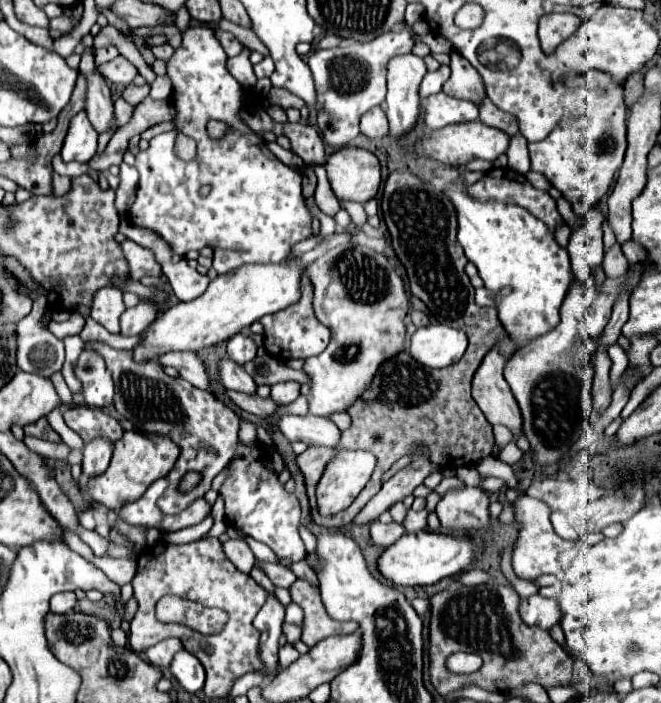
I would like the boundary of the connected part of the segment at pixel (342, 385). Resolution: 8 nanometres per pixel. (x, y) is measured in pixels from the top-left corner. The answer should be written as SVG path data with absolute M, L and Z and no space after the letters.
M353 242L341 244L307 266L305 274L315 286L315 316L329 324L329 346L305 360L303 372L309 376L309 414L329 416L347 410L363 386L371 382L379 362L405 350L405 316L409 310L401 276L389 266L387 258L367 246Z

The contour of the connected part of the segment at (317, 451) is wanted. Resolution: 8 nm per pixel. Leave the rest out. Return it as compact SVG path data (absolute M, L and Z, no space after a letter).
M309 446L303 454L297 456L297 466L305 476L309 500L317 500L315 488L323 476L323 470L327 468L327 462L331 462L335 456L337 456L335 448L327 448L327 446Z

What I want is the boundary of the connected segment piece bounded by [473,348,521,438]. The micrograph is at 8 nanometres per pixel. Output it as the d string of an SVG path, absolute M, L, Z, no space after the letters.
M497 348L487 352L473 376L473 398L491 424L503 424L511 428L517 438L521 434L519 406L515 406L511 388L503 378L503 368L509 358L511 354L501 354Z

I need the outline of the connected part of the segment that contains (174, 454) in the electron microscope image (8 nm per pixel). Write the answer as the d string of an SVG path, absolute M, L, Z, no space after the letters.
M137 430L125 432L121 436L121 440L115 442L115 446L113 446L113 458L111 458L107 472L103 476L91 480L89 498L93 502L103 504L109 510L119 510L123 506L123 502L133 502L135 498L141 498L143 492L155 480L167 476L169 470L173 468L173 464L177 462L179 454L181 454L179 446L163 434L153 436L153 434L137 432Z

